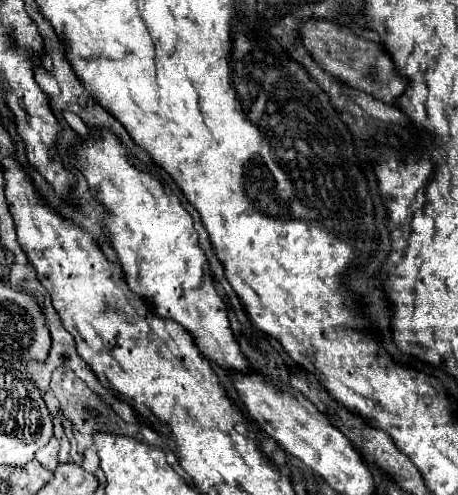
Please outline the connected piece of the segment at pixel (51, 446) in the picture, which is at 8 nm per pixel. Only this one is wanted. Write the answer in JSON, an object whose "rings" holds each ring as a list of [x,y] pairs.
{"rings":[[[51,438],[47,446],[43,446],[41,450],[37,450],[35,458],[37,458],[45,468],[55,470],[57,464],[59,464],[59,460],[57,460],[57,452],[59,452],[59,442],[57,442],[57,438]]]}

